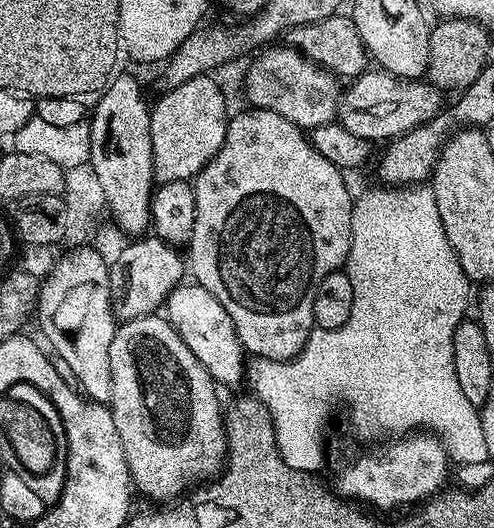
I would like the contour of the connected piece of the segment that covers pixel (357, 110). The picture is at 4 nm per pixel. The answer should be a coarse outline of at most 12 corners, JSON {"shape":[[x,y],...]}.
{"shape":[[368,71],[342,90],[338,124],[372,143],[445,108],[426,79]]}

